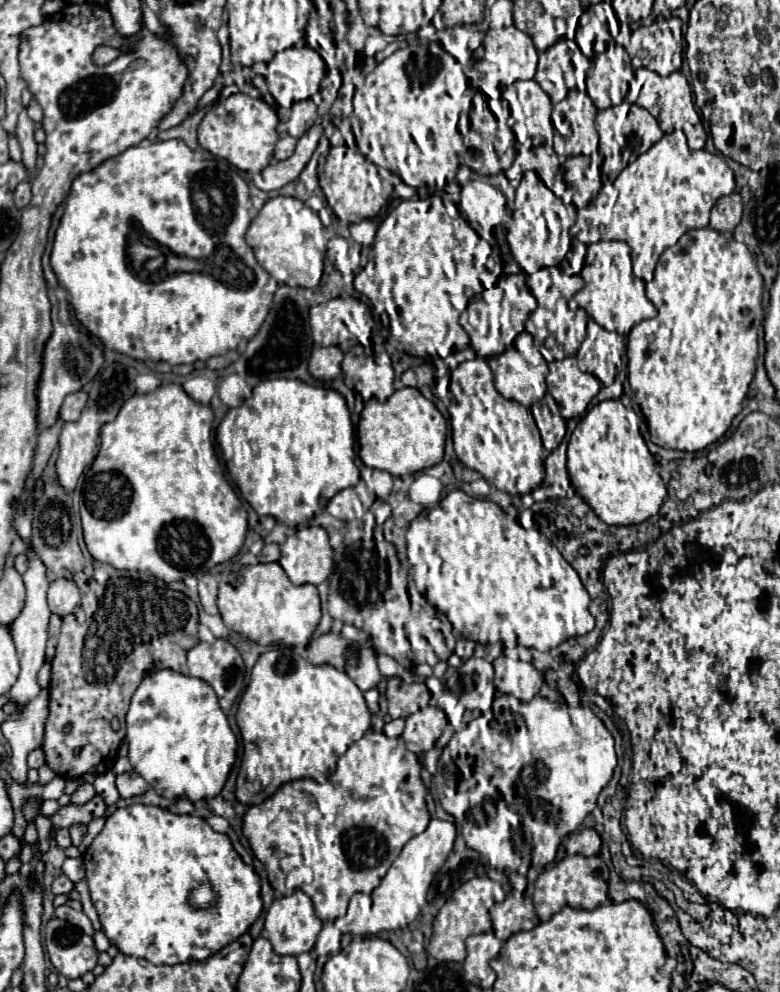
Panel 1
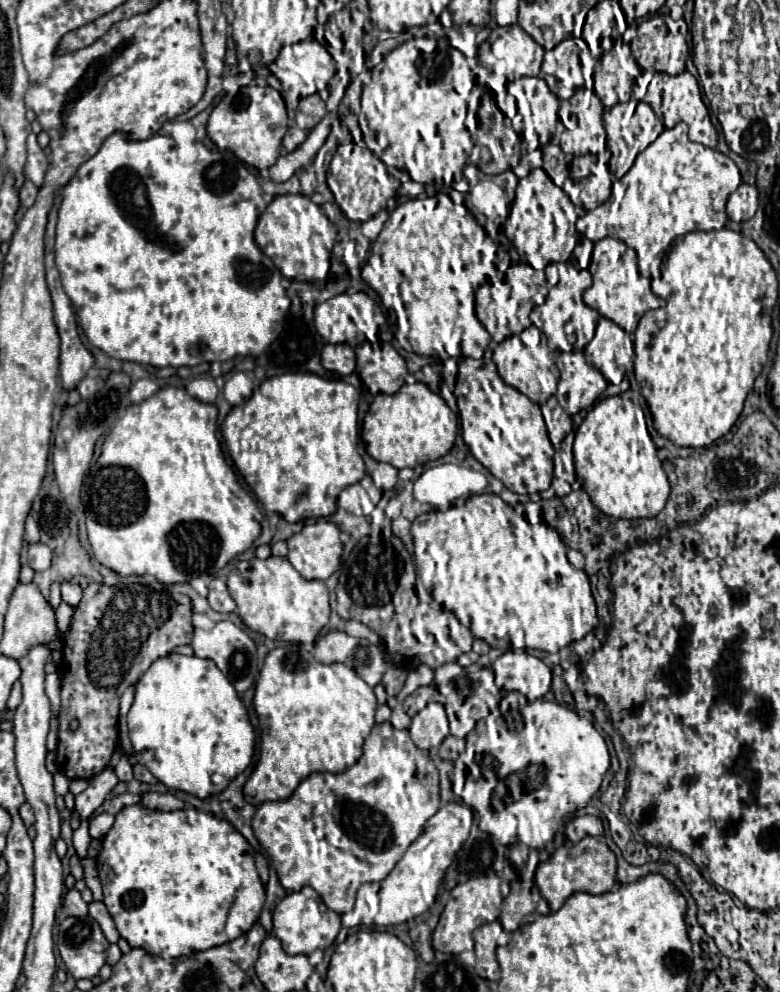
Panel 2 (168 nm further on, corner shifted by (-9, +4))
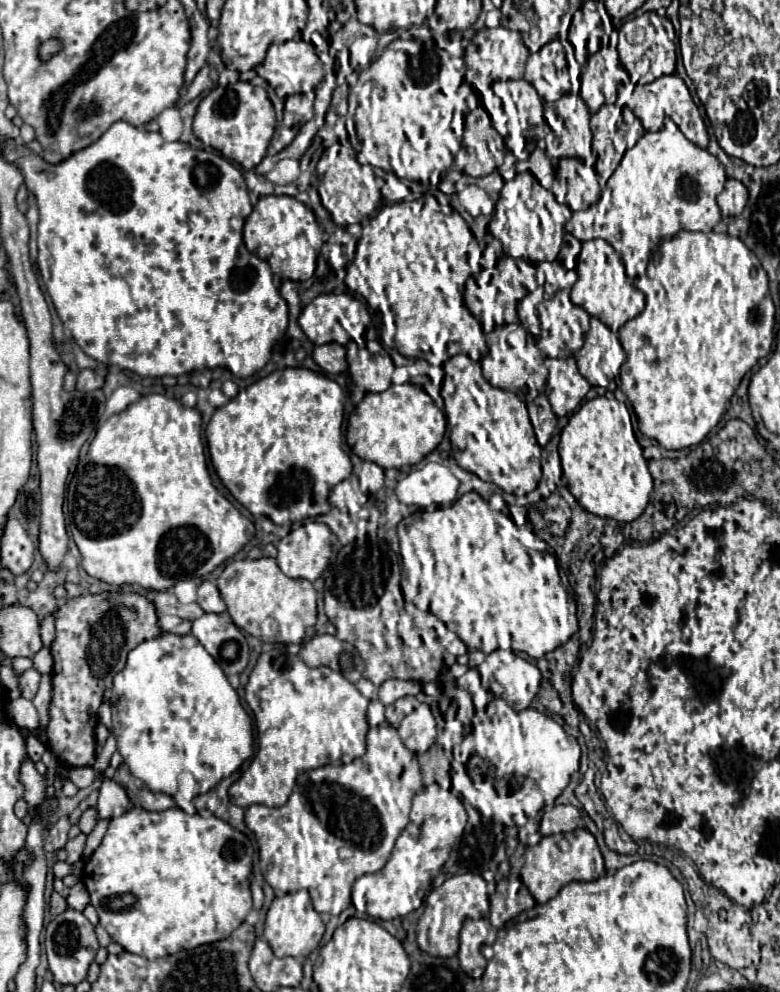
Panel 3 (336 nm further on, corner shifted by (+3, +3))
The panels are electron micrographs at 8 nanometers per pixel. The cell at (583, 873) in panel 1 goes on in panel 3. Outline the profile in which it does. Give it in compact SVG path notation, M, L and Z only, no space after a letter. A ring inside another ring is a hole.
M577 828L569 834L543 836L539 844L525 850L525 864L521 868L521 880L529 888L537 904L549 902L569 882L593 882L605 874L601 850L589 830Z

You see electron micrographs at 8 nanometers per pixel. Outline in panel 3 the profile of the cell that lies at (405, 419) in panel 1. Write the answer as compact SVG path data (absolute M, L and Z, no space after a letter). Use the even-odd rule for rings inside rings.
M401 384L401 386L389 386L381 394L365 394L365 398L359 402L359 406L355 408L355 412L351 414L351 418L347 422L345 436L347 436L347 444L361 460L375 462L381 468L401 470L403 466L419 464L429 452L433 452L439 446L439 442L443 440L445 428L447 428L445 414L435 406L431 396L421 386Z

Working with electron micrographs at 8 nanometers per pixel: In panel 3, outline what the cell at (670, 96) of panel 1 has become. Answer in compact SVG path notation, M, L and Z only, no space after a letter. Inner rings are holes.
M677 74L661 76L661 78L653 80L653 82L649 82L649 84L637 84L632 100L627 106L635 112L635 116L641 120L641 124L649 132L661 130L663 128L663 118L669 116L693 144L697 144L699 148L707 148L707 144L709 144L709 134L707 134L705 122L701 118L701 112L695 106L685 82Z

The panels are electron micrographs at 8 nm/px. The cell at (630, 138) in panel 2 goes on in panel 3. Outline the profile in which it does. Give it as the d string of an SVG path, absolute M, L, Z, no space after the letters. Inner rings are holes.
M613 104L613 106L601 106L601 110L597 110L591 116L591 132L593 132L592 148L597 152L595 168L597 168L598 181L600 187L604 188L609 180L609 176L619 166L625 150L629 150L645 134L645 128L643 128L641 120L627 106L617 108Z

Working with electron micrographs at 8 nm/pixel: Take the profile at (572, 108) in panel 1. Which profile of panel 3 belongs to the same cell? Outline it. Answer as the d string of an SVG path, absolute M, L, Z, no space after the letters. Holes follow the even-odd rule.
M569 92L557 102L545 102L545 120L551 134L545 136L545 152L551 158L587 158L592 154L589 108L583 98Z

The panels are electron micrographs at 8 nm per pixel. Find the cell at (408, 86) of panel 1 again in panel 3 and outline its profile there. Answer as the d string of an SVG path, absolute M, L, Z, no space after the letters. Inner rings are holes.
M415 39L393 40L385 52L359 74L359 82L349 90L345 125L361 164L395 172L397 178L421 182L423 188L429 190L441 182L453 164L449 146L461 147L464 119L470 111L466 98L474 91L470 86L462 86L463 72L455 68L454 72L446 68L439 70L439 58L442 62L445 50L439 49L439 56L431 52L429 60L423 54L421 44Z

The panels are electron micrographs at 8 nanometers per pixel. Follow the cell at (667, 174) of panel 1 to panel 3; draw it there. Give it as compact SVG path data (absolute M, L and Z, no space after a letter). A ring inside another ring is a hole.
M665 118L663 130L645 132L639 142L625 152L599 201L586 210L573 212L565 230L581 242L595 238L609 240L621 254L627 276L635 280L645 276L649 254L663 238L677 234L681 228L689 232L713 230L721 220L717 196L725 180L727 176L721 162L707 150L691 144L677 124Z

